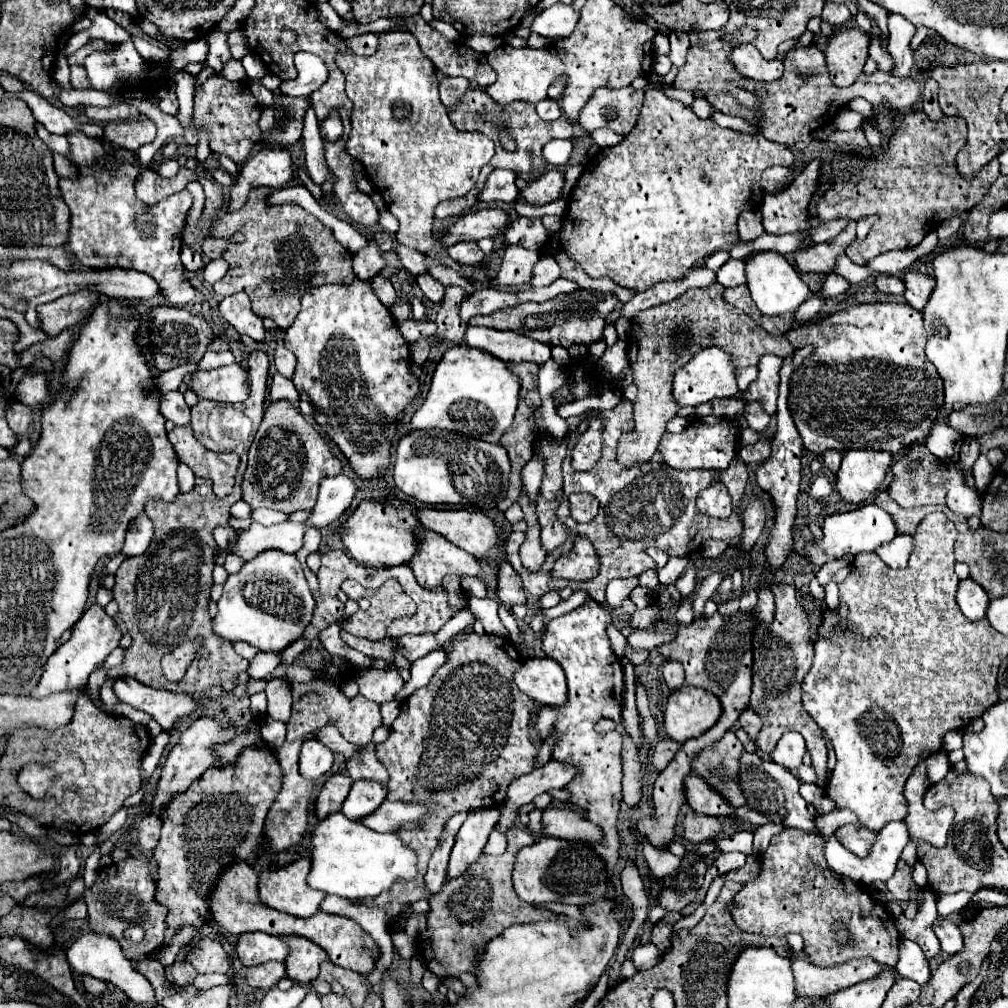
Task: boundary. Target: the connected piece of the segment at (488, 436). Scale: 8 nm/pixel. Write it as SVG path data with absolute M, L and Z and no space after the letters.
M454 345L438 363L426 401L410 419L410 431L436 429L500 443L500 437L512 425L518 405L518 389L518 377L506 369L504 361L480 349Z

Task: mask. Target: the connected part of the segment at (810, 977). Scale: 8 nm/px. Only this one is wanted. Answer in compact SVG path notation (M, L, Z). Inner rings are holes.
M870 957L852 959L838 967L828 967L828 969L798 959L792 963L792 971L796 979L796 993L800 997L822 997L852 987L856 983L874 979L884 971L894 971L894 967L882 965Z

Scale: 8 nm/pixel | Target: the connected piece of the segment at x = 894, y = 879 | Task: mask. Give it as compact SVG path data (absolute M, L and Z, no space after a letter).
M900 859L896 873L886 881L886 887L890 889L890 893L894 895L894 899L898 901L908 901L908 887L910 887L910 867Z

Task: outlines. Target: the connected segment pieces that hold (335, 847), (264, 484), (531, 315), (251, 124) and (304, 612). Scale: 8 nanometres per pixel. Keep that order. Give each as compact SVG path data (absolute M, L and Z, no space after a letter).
M334 813L320 821L312 831L312 869L308 885L346 899L378 897L396 881L414 881L418 875L418 855L400 841L398 833L378 833L362 823L348 821L342 813Z
M272 401L264 409L264 421L248 453L248 467L242 481L242 499L252 509L268 507L284 513L312 509L322 477L338 475L342 461L332 453L330 443L308 423L288 401Z
M574 291L570 295L564 295L564 299L552 299L546 303L518 303L514 307L504 307L492 315L484 315L484 317L472 317L470 325L482 325L492 327L492 329L500 329L500 331L514 331L526 337L536 337L536 323L538 323L538 339L540 343L546 345L562 345L562 347L570 347L570 345L588 345L592 341L600 341L602 339L602 331L604 331L604 319L606 315L616 307L618 299L612 293L600 293L600 291Z
M212 75L194 95L194 123L210 129L210 149L218 155L230 157L238 165L252 155L252 149L260 149L260 111L262 107L250 93L250 83L246 81L228 81L220 75Z
M266 551L226 579L212 629L220 639L230 643L244 641L260 651L282 651L302 637L312 619L314 605L296 557L282 551Z

